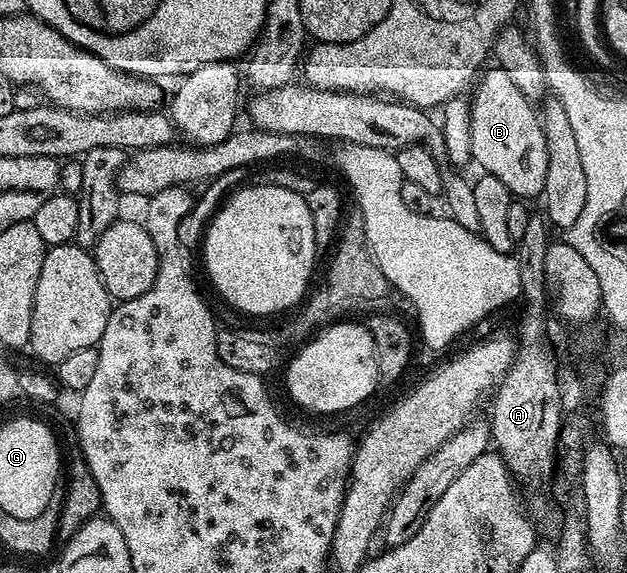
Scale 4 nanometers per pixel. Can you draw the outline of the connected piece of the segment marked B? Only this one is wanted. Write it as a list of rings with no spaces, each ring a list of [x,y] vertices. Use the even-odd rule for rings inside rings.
[[[500,68],[487,70],[476,79],[477,91],[471,94],[469,104],[473,162],[481,165],[484,173],[499,176],[499,180],[507,184],[510,194],[518,199],[537,198],[544,192],[547,177],[547,140],[538,107],[519,90],[507,71]]]

